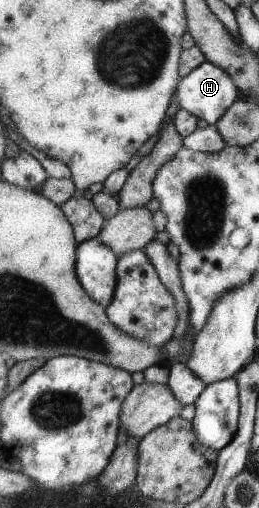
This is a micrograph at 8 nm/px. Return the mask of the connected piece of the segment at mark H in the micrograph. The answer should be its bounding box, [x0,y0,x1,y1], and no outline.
[175,60,242,124]

